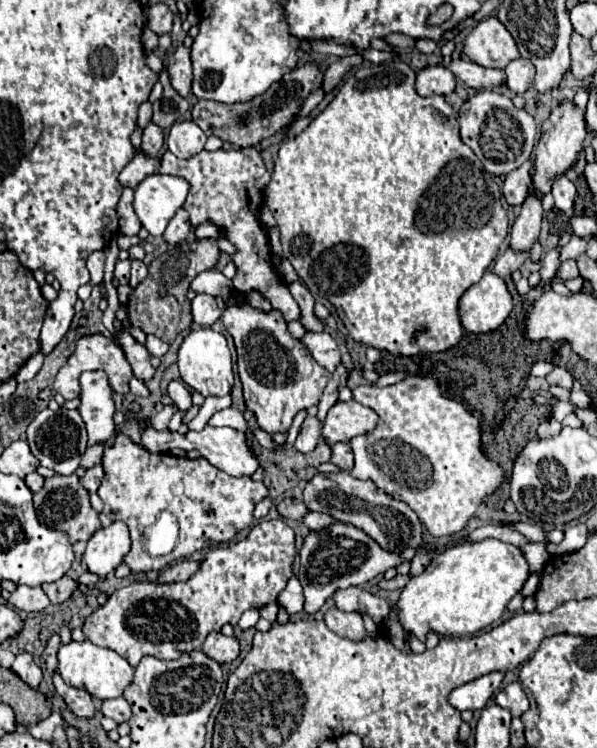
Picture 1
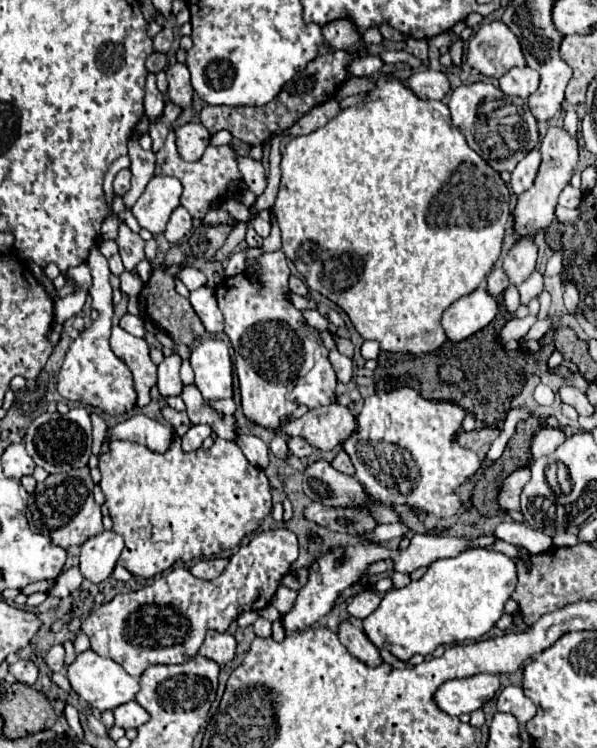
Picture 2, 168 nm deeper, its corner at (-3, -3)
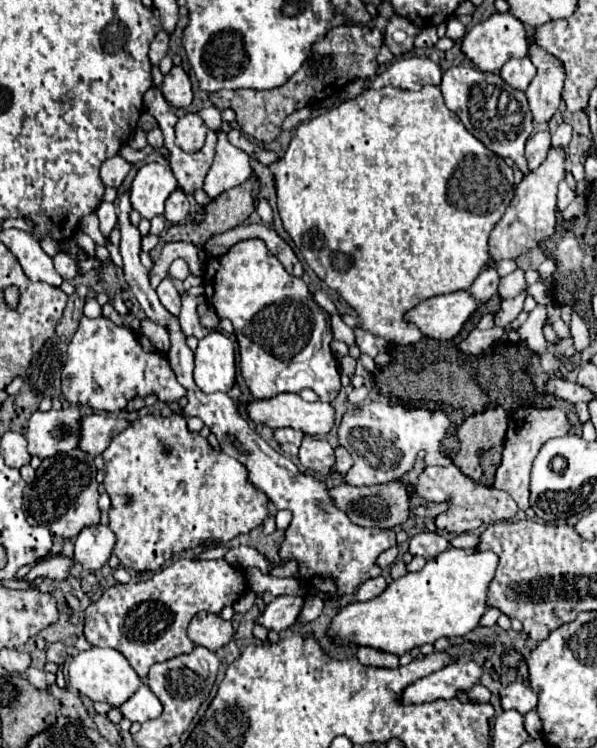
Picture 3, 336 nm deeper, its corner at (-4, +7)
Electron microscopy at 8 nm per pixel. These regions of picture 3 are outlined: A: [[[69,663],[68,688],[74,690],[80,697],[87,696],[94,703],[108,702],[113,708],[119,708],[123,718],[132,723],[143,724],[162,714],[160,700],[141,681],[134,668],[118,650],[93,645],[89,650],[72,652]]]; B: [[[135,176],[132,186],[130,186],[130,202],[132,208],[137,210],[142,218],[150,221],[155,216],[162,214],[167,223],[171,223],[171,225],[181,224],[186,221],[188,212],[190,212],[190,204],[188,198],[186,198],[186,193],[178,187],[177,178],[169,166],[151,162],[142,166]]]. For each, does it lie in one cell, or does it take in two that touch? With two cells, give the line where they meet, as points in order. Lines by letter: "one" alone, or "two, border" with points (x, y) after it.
A: two, border (143, 682), (130, 695), (119, 707)
B: two, border (178, 188), (165, 200), (163, 214)

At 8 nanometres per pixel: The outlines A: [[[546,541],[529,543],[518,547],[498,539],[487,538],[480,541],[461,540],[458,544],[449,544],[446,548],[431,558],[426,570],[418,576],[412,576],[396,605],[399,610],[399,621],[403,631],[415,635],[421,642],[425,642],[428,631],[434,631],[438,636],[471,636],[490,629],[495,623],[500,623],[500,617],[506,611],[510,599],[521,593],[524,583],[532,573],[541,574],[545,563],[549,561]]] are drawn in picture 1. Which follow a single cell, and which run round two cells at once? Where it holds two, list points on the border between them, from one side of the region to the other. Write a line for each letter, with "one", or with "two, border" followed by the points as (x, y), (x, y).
A: two, border (520, 547), (526, 560), (531, 573)

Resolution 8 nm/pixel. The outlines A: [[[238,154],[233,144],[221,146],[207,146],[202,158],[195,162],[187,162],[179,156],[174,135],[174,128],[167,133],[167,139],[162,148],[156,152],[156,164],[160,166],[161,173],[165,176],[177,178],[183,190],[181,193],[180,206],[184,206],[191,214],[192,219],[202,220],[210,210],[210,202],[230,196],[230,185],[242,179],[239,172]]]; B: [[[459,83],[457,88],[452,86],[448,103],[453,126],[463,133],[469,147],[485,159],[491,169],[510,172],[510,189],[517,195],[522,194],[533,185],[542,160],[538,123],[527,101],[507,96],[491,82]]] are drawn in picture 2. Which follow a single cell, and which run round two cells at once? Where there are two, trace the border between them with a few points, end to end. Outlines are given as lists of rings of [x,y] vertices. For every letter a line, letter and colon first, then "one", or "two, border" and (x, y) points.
A: one
B: two, border (538, 146), (531, 149), (516, 164), (512, 172)

